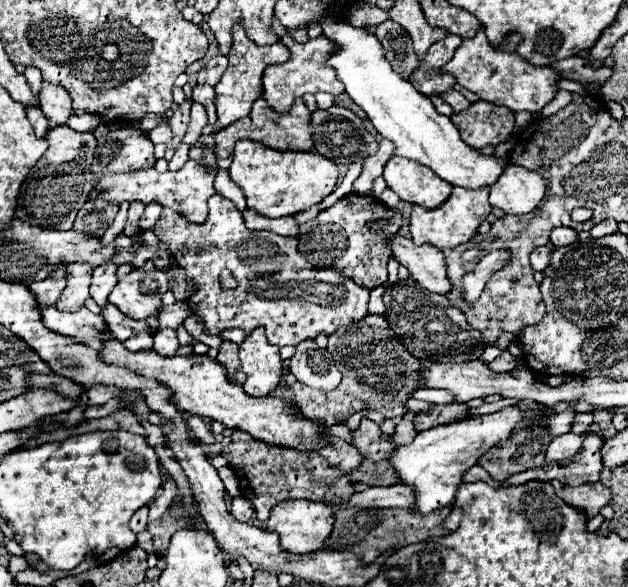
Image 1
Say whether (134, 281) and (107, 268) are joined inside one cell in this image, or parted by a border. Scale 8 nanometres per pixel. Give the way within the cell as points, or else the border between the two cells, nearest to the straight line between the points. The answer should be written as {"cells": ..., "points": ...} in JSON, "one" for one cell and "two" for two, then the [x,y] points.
{"cells":"two","points":[[109,304],[108,295],[112,292],[112,289],[114,289],[116,283],[119,280]]}

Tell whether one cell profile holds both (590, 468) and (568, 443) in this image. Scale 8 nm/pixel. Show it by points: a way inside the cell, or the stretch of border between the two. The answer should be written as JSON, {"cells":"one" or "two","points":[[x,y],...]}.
{"cells":"two","points":[[546,462],[565,461],[571,459],[572,457],[575,457],[576,453],[578,453],[578,451],[581,449],[583,443],[583,436]]}

